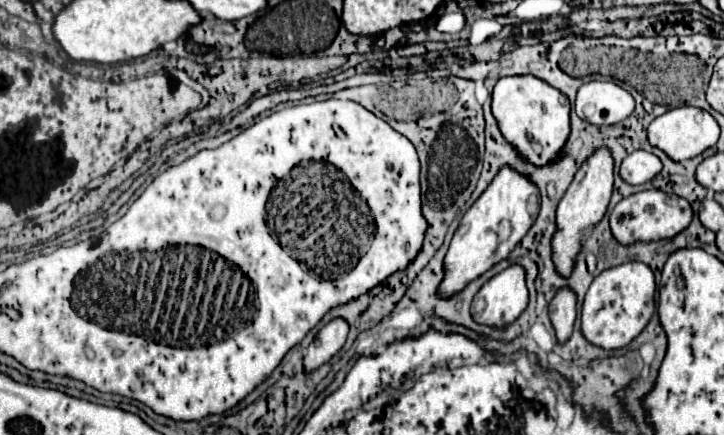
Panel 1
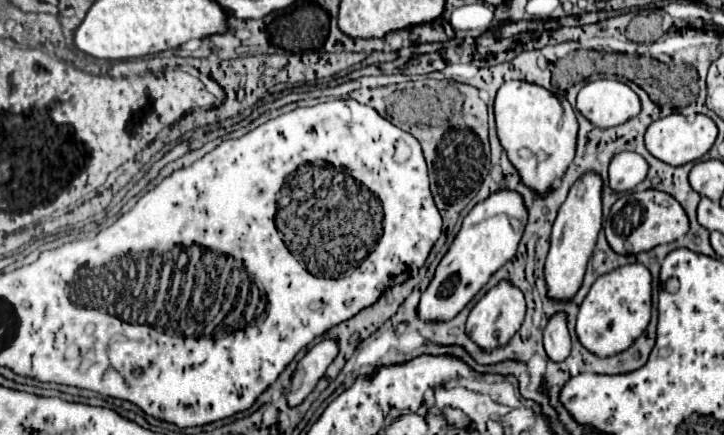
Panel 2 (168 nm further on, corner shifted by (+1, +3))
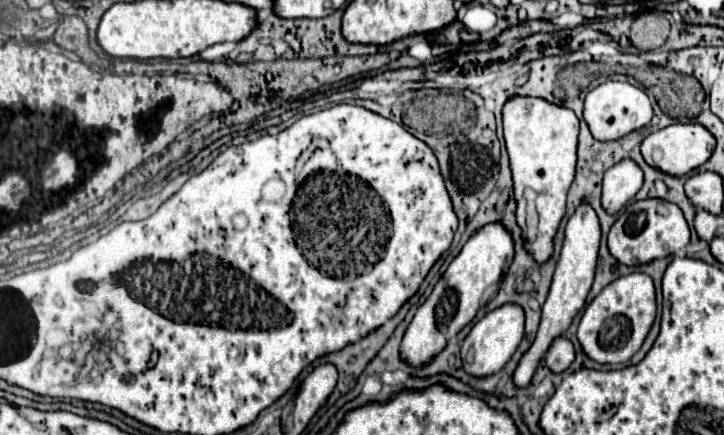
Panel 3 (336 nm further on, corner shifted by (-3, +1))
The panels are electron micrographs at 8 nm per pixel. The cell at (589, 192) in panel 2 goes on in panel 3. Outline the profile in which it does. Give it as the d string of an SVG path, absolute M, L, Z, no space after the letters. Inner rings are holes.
M583 202L583 204L577 206L577 210L573 212L573 216L569 218L569 222L565 226L563 248L561 248L559 262L557 262L555 272L553 272L553 282L551 282L551 288L549 288L549 296L543 304L543 316L541 316L541 326L539 326L537 338L531 344L531 348L525 352L525 356L521 358L521 362L519 362L519 366L513 374L513 380L515 380L517 386L527 386L531 382L531 376L537 368L537 362L543 358L543 354L547 352L551 342L569 328L575 314L585 306L585 298L587 298L587 294L591 290L591 284L593 284L599 240L601 240L601 224L599 224L597 212L593 210L591 204Z

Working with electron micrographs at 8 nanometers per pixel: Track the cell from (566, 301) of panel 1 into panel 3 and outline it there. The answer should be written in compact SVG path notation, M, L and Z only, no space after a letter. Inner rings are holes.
M565 336L555 338L549 346L549 350L545 352L545 362L547 362L549 370L555 374L567 370L573 360L575 360L575 348Z

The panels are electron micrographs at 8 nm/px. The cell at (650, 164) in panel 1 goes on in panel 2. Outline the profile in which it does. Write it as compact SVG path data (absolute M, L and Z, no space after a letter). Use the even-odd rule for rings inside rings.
M621 152L609 164L609 188L613 192L627 192L641 184L647 176L647 162L635 152Z

